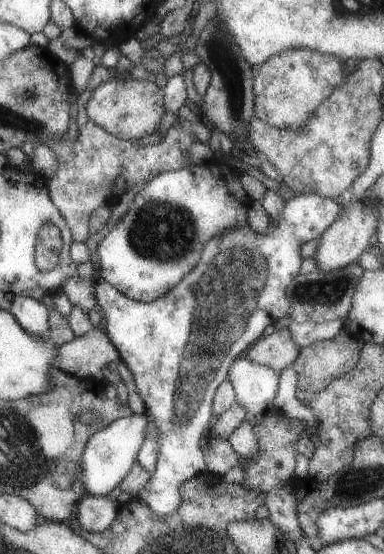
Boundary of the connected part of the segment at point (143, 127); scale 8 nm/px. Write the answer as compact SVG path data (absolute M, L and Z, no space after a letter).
M108 80L91 91L85 103L87 120L117 138L138 140L156 132L166 113L163 108L163 91L153 80Z

